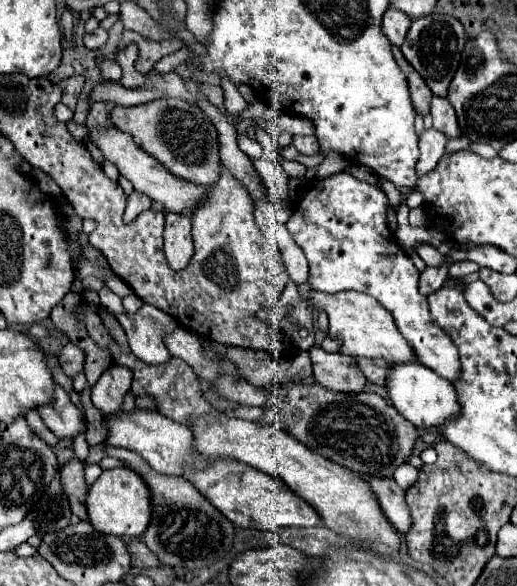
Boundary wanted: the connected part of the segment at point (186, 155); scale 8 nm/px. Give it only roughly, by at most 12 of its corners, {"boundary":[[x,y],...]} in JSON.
{"boundary":[[181,98],[115,106],[111,122],[173,174],[213,186],[219,138]]}

